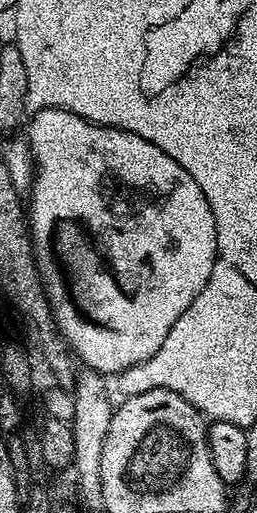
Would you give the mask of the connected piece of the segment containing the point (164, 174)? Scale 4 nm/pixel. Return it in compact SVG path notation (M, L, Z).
M36 109L35 117L26 126L27 141L31 144L29 156L34 161L34 181L29 186L31 192L30 203L26 206L26 220L29 222L30 237L40 236L47 246L47 253L51 260L57 293L47 296L51 304L55 326L67 341L71 352L86 368L95 369L104 375L118 375L134 365L148 361L165 343L165 335L177 323L177 319L185 313L185 309L193 303L198 293L209 281L209 275L219 257L217 247L217 223L213 223L213 211L209 211L209 199L205 199L205 191L197 187L193 175L177 163L177 159L169 159L161 147L149 143L149 139L141 139L141 135L133 135L127 129L114 129L108 125L98 125L84 117L73 115L64 109Z

